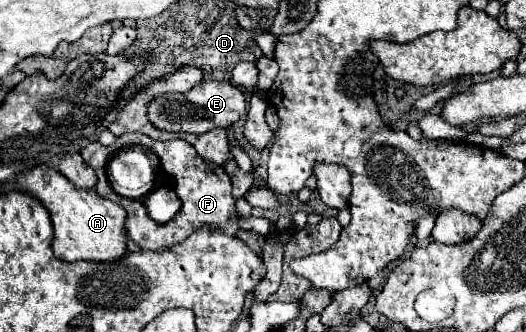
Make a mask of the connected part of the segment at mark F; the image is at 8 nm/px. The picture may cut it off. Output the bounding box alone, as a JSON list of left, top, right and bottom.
[81,133,237,251]

